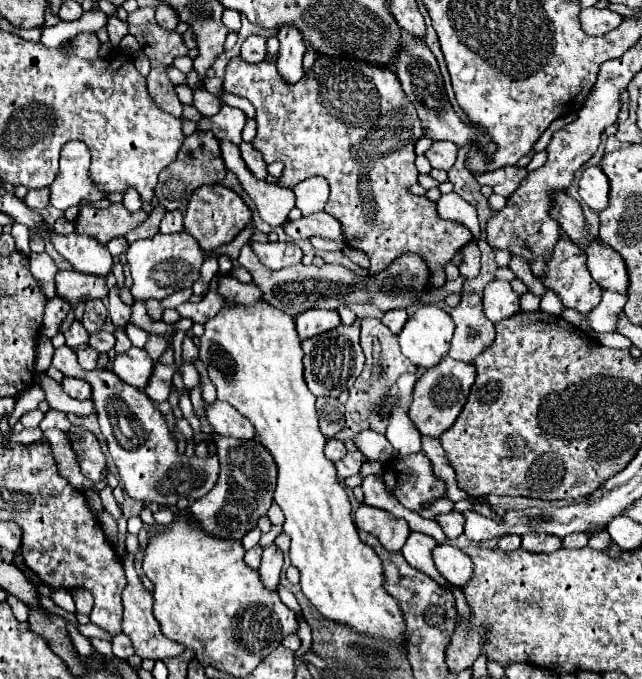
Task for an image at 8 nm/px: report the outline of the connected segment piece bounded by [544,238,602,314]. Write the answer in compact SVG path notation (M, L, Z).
M560 238L556 242L554 256L546 264L546 282L544 284L562 296L562 302L566 308L574 308L582 314L590 312L602 298L602 288L596 284L596 280L592 280L592 276L586 268L586 254L576 244L572 244L568 238Z

